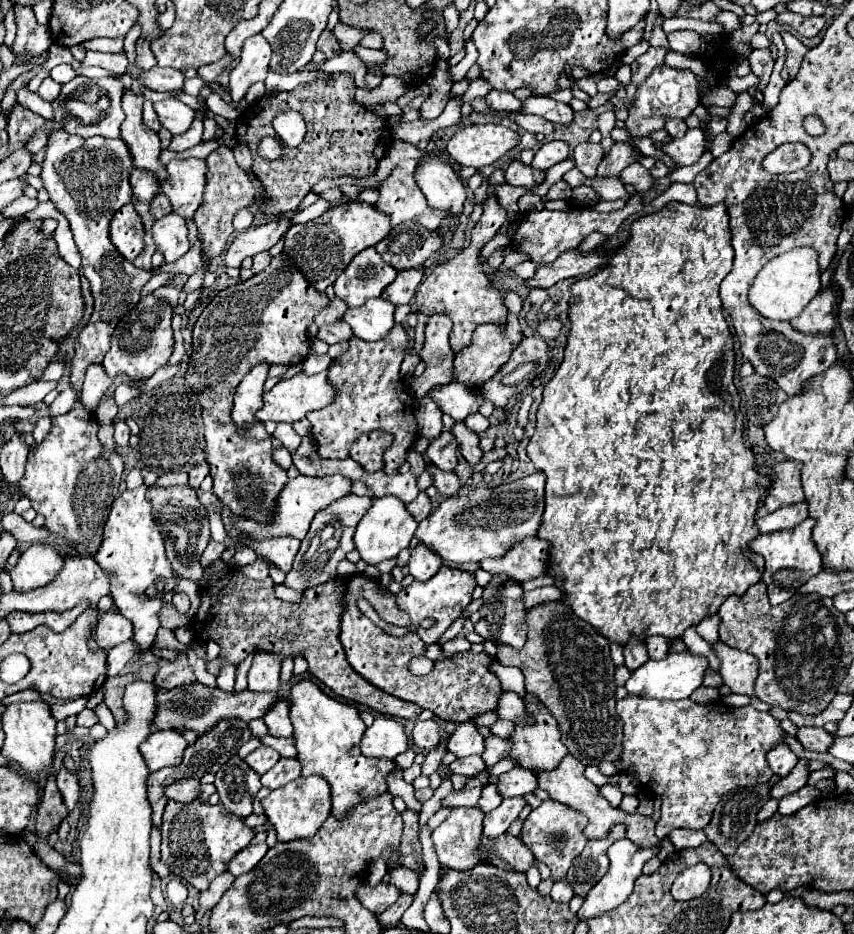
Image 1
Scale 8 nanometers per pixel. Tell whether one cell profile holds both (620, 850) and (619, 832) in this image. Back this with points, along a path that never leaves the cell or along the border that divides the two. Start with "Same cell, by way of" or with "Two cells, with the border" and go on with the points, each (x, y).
Two cells, with the border (598, 883), (598, 880), (605, 876), (610, 867), (610, 861), (607, 857), (608, 848), (615, 841), (626, 838)

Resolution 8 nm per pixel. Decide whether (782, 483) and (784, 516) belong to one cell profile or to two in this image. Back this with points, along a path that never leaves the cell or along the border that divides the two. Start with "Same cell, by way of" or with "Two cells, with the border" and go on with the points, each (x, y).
Two cells, with the border (769, 513), (776, 511), (777, 509), (779, 509), (779, 507), (804, 502)

